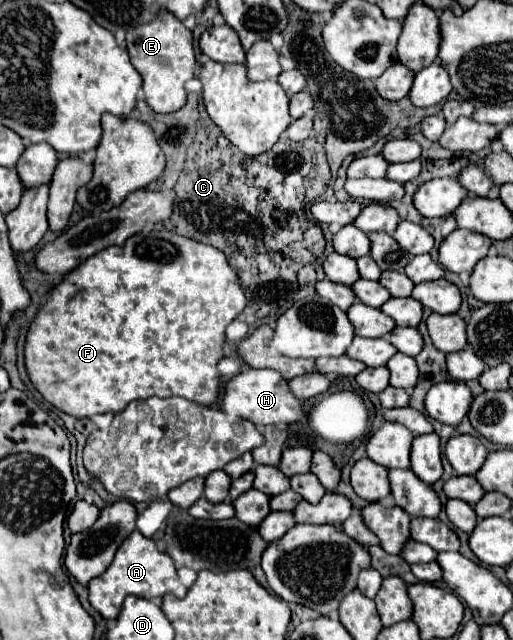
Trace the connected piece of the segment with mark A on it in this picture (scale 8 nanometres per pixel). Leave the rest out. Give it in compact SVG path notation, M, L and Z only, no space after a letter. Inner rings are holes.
M132 531L130 537L126 537L126 541L122 541L110 567L104 571L104 575L96 577L88 585L88 591L90 591L90 605L104 619L116 619L120 613L122 601L128 595L152 599L152 597L162 597L166 593L174 593L176 597L184 597L184 593L186 593L186 589L178 583L174 561L166 553L160 553L152 539L140 537L140 533L136 533L136 531Z

